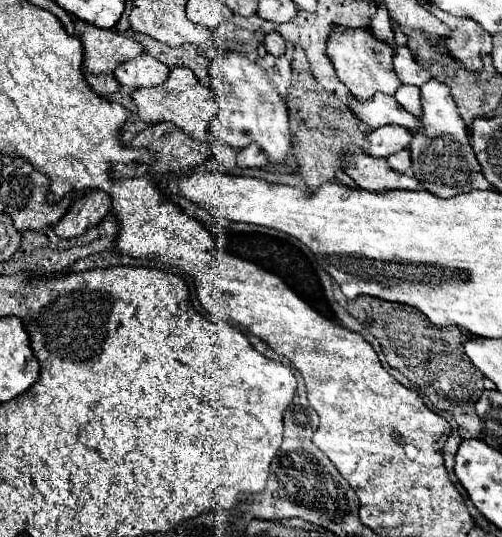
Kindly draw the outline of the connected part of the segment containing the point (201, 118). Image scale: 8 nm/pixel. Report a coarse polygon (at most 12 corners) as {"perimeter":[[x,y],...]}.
{"perimeter":[[185,66],[131,92],[147,124],[175,122],[207,140],[215,100]]}

